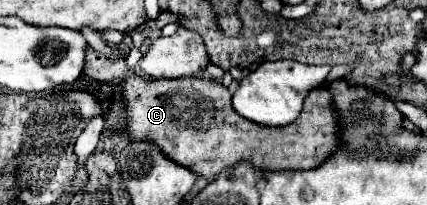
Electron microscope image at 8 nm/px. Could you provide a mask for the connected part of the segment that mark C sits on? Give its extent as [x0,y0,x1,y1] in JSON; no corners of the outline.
[84,48,336,178]

